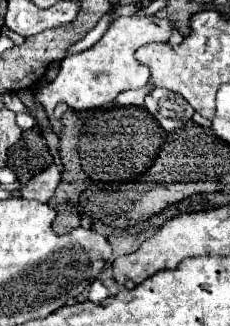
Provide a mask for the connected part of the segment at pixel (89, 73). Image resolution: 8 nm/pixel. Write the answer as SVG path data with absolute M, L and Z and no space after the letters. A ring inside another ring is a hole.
M158 16L116 18L108 28L108 32L92 48L80 54L66 56L60 64L56 80L40 86L34 92L34 100L66 102L72 110L90 110L98 106L108 106L112 104L116 94L130 88L142 88L150 78L148 66L140 64L134 58L134 52L148 42L168 42L174 30L178 30L178 26L172 18L158 18Z

